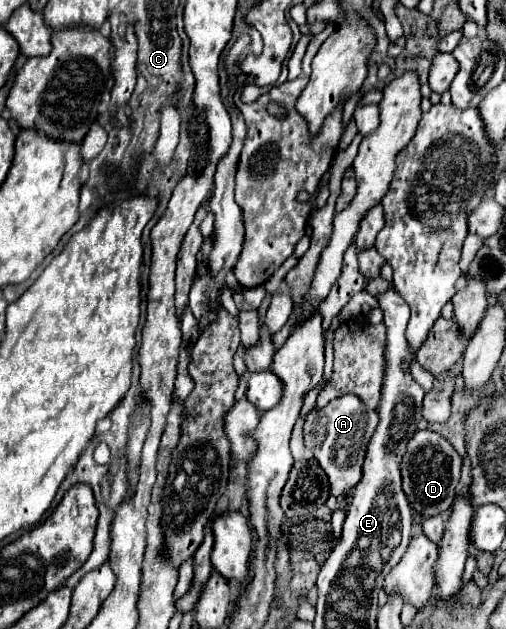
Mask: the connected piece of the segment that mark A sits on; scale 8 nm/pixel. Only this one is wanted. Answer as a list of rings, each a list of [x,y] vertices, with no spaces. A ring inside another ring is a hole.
[[[342,395],[330,401],[326,407],[308,413],[304,423],[304,439],[306,445],[314,451],[314,457],[318,459],[320,467],[326,471],[330,479],[330,493],[334,497],[342,497],[360,481],[362,463],[366,457],[366,443],[370,441],[370,435],[374,433],[376,425],[376,409],[368,409],[356,395]]]

